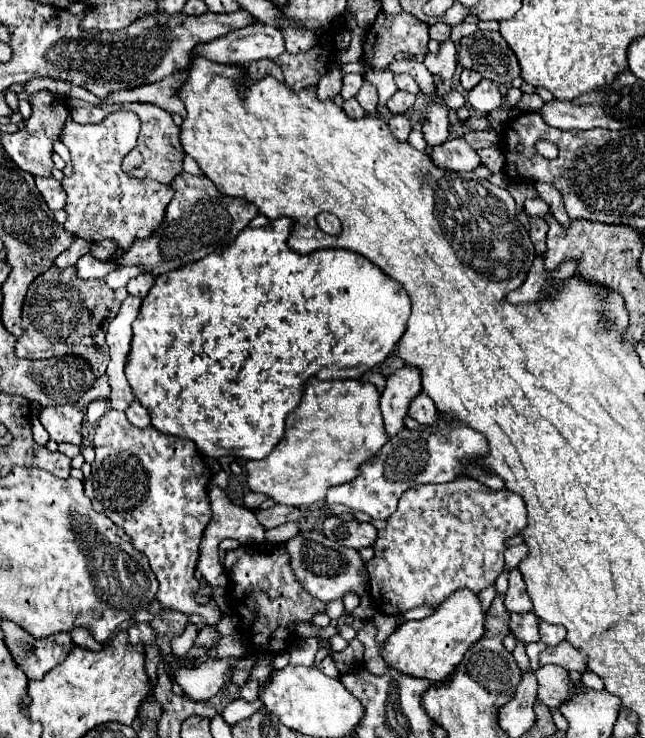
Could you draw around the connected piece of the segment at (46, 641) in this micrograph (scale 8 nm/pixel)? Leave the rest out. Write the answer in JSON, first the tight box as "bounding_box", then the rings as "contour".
{"bounding_box":[1,620,59,680],"contour":[[[3,620],[1,630],[5,632],[5,642],[13,654],[13,660],[23,668],[29,678],[41,680],[49,670],[59,664],[53,656],[53,636],[37,640],[11,620]]]}

